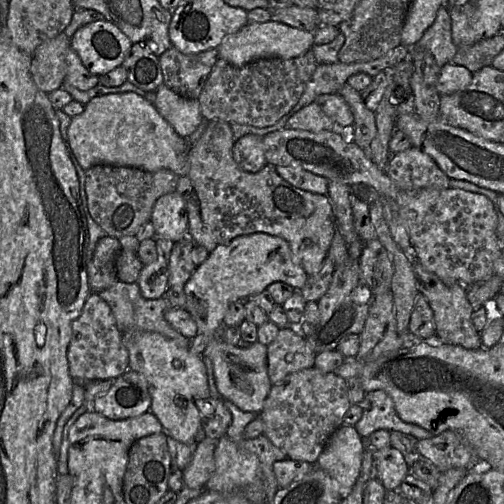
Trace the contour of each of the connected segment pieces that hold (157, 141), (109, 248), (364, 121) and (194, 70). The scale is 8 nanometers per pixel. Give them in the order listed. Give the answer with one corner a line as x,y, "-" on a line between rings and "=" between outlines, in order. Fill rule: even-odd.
135,92
92,98
80,115
72,117
67,135
73,154
84,171
95,165
109,165
150,172
168,169
179,177
188,173
188,140
177,135
155,106
=
105,236
97,242
92,261
87,261
91,293
98,294
118,281
115,260
121,250
122,247
117,238
=
346,83
338,92
349,104
354,116
351,129
352,141
370,158
371,143
377,134
375,112
369,110
361,96
361,92
=
171,46
159,56
164,84
187,99
198,99
216,63
217,49
184,54

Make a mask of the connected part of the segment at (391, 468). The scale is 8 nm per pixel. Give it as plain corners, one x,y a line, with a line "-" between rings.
388,447
374,451
374,477
376,477
387,491
397,491
410,468
403,454

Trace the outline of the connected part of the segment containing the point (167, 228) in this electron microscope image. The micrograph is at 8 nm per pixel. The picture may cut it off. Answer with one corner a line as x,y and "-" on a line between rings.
176,192
157,199
150,219
155,238
177,242
187,236
188,213
186,201

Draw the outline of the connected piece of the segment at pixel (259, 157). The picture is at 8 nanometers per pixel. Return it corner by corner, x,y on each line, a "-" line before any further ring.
248,134
236,140
232,155
238,167
245,172
257,173
267,165
262,136

